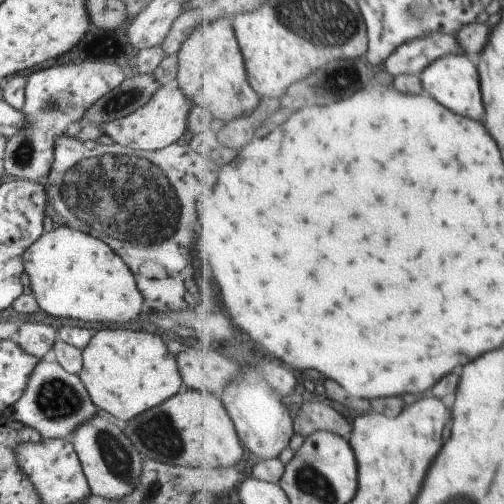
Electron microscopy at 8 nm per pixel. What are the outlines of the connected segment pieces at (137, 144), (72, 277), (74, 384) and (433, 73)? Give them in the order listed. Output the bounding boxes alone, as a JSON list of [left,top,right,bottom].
[[100,83,192,153],[22,227,144,327],[11,360,98,439],[422,54,486,120]]

